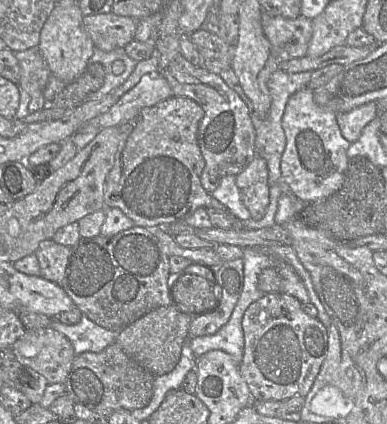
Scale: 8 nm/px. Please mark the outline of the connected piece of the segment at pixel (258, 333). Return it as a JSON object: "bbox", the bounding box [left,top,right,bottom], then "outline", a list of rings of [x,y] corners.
{"bbox":[239,292,328,401],"outline":[[[282,292],[265,294],[253,302],[242,319],[244,354],[239,369],[254,400],[285,401],[310,391],[328,349],[328,328],[307,315],[295,297]]]}

